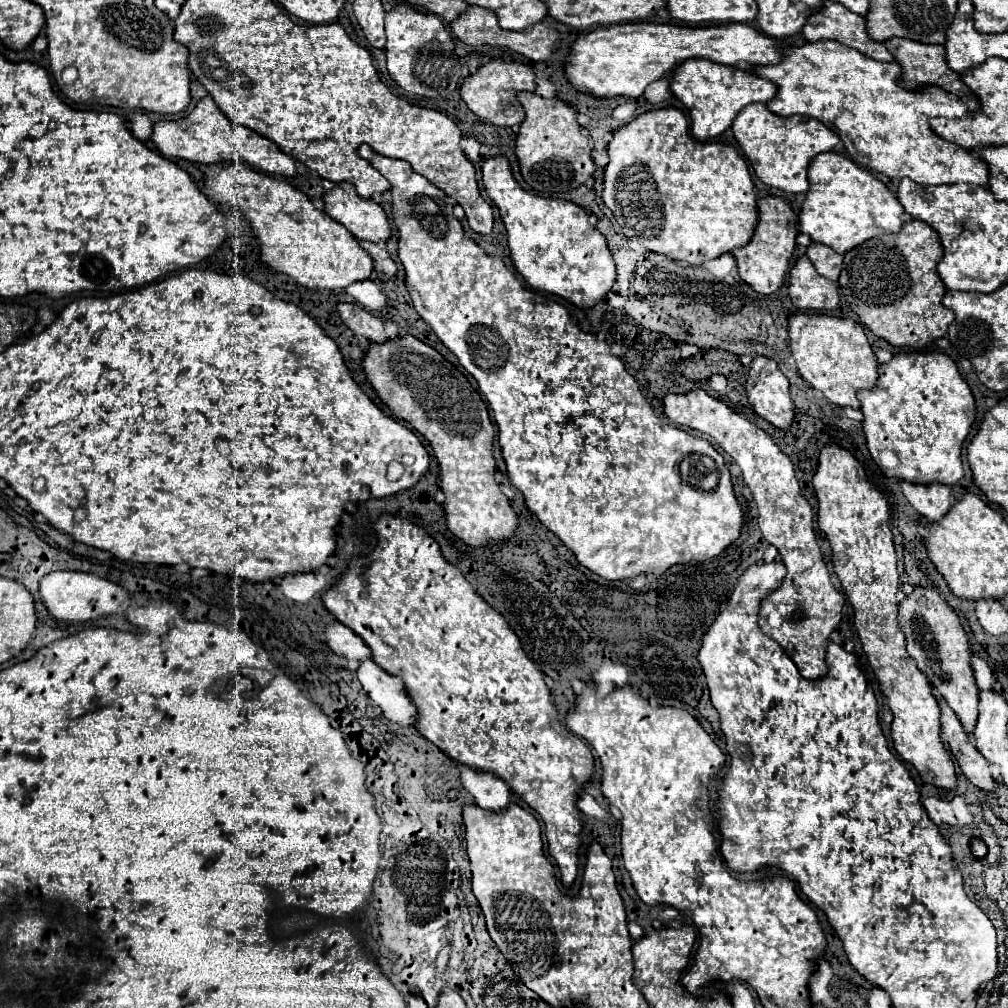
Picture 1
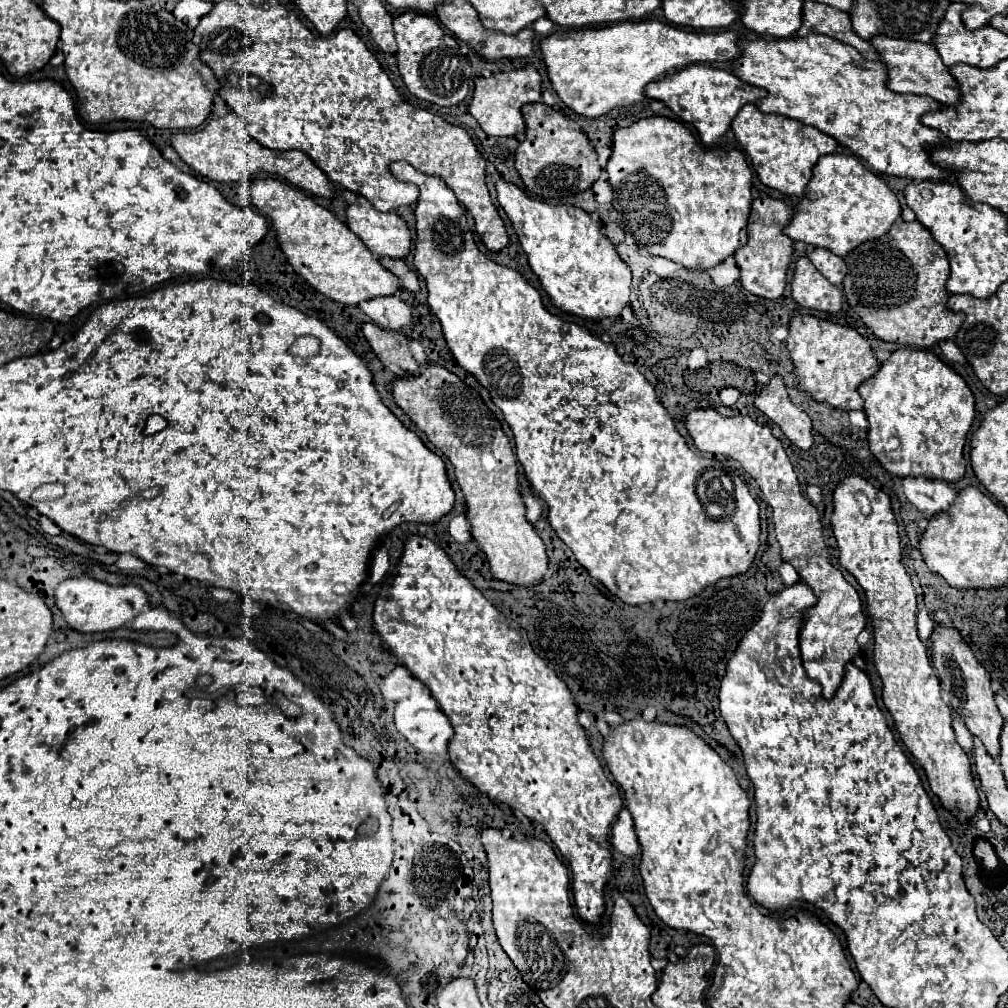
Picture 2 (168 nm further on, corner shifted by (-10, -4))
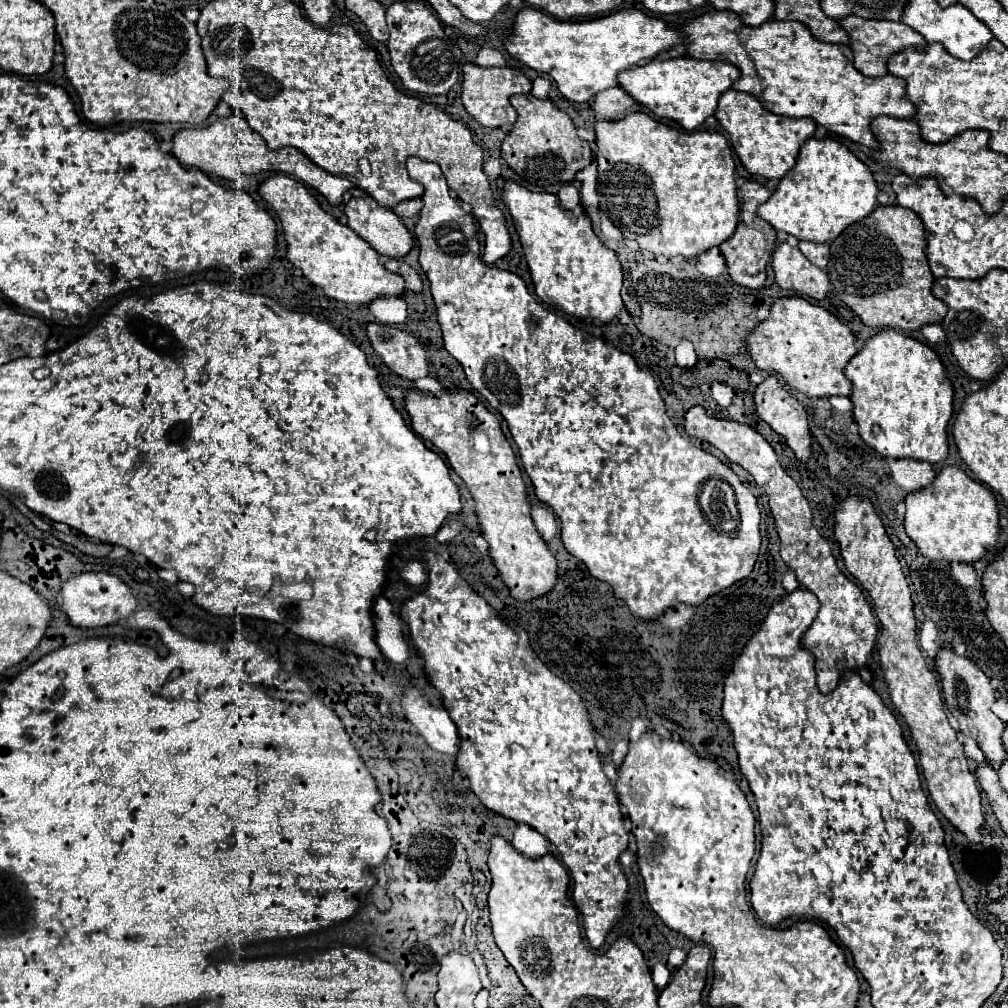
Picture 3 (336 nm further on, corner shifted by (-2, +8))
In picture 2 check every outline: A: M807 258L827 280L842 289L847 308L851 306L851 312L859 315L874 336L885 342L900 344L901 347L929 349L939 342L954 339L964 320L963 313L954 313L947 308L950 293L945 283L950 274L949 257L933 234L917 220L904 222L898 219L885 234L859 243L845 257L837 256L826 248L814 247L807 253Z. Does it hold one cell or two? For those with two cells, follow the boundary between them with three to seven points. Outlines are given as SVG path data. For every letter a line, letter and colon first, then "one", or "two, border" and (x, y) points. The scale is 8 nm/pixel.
A: two, border (844, 257), (846, 273), (841, 283), (842, 288)

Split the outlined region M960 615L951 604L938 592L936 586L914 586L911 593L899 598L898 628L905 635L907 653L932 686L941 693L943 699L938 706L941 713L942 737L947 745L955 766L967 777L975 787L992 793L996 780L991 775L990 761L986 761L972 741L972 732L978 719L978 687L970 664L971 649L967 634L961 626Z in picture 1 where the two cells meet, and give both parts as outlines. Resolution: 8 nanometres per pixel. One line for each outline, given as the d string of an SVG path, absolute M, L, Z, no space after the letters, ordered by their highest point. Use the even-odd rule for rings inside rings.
M932 584L914 586L911 593L898 601L898 628L905 635L907 653L957 714L965 733L971 736L978 719L979 697L970 664L974 650L959 622L960 615Z
M945 699L938 702L941 713L942 737L947 745L955 766L967 777L975 787L992 793L996 787L996 780L991 775L990 761L986 761L974 746L972 737L965 733L957 714L953 712Z

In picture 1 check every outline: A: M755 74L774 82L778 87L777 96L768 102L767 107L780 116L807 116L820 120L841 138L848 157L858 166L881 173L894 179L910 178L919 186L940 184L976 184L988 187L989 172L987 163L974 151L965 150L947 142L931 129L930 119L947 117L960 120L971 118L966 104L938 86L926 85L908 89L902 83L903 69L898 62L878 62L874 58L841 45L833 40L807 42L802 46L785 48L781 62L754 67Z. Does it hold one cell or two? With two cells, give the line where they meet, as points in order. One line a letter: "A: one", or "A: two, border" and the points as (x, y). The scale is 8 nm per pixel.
A: one

